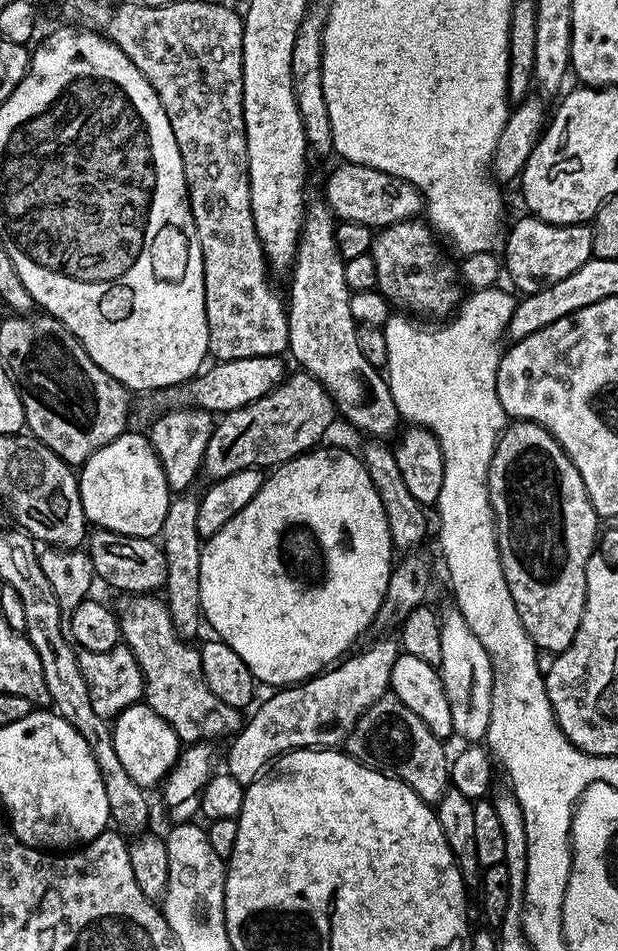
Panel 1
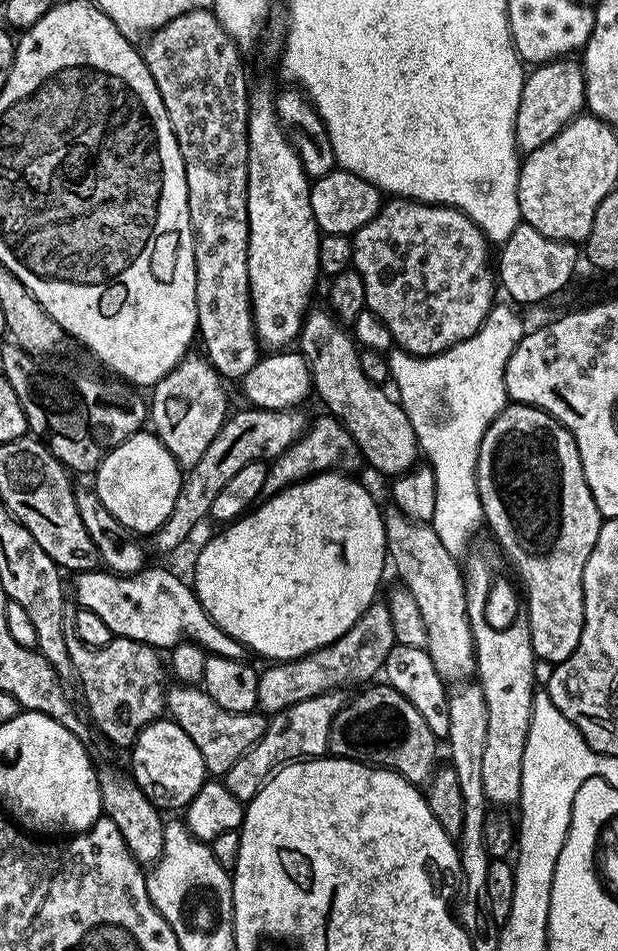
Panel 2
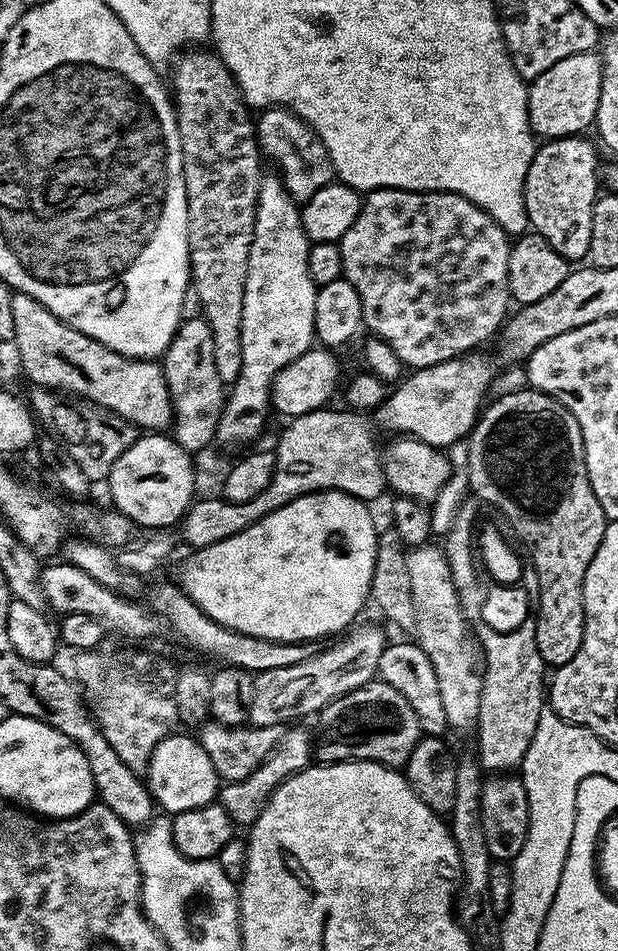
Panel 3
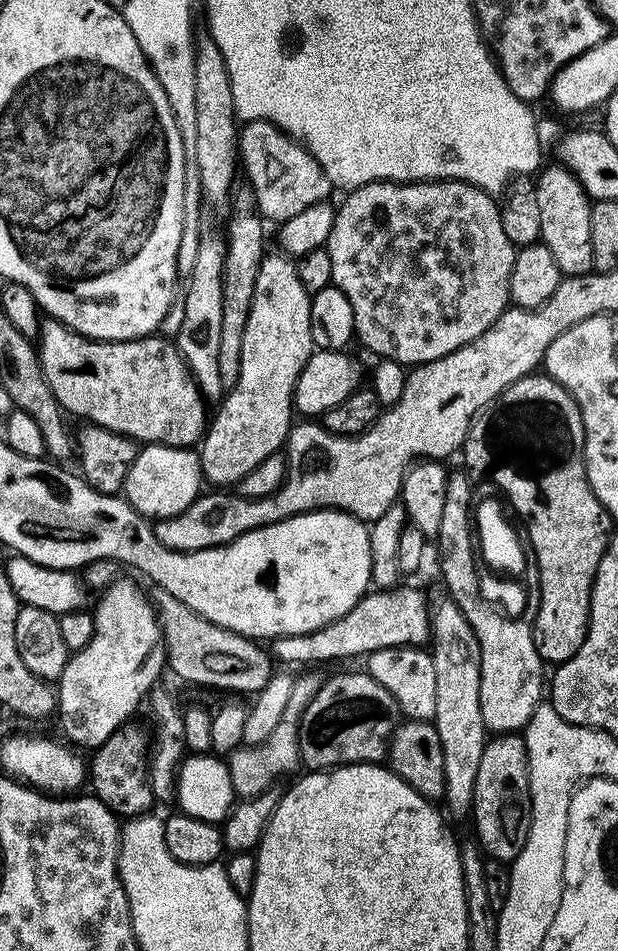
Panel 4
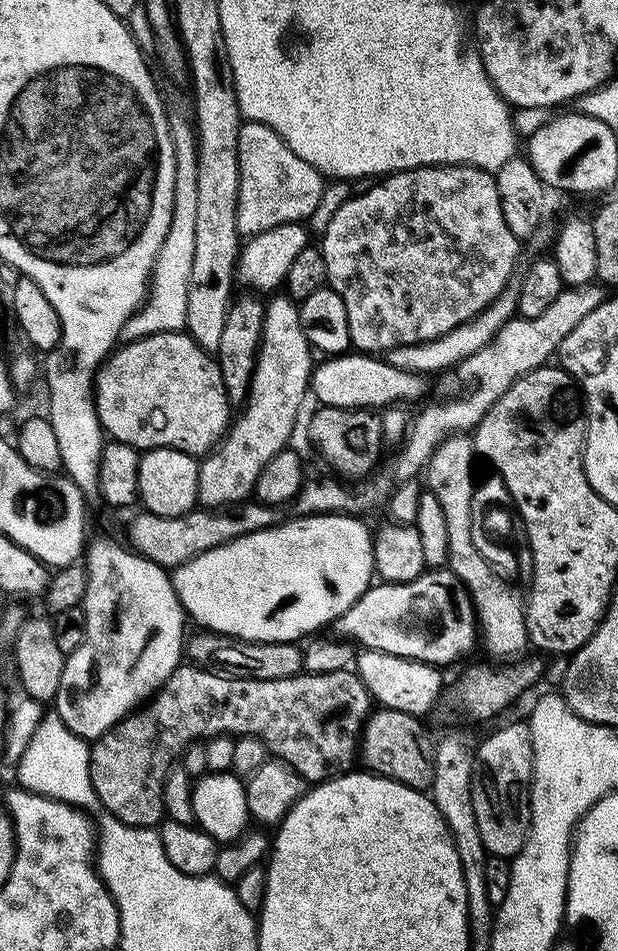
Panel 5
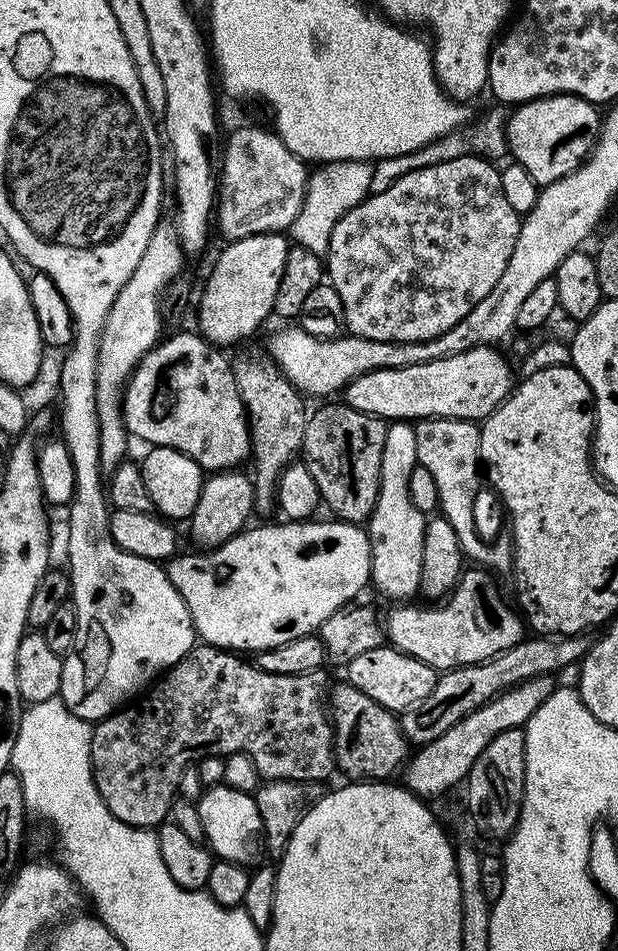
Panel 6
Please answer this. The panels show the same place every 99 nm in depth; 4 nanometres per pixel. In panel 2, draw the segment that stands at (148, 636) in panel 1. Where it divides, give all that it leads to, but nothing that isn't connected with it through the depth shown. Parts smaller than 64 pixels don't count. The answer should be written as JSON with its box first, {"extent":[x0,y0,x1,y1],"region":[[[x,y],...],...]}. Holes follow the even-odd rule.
{"extent":[166,683,269,778],"region":[[[177,683],[175,687],[169,687],[166,692],[167,715],[182,726],[182,730],[190,734],[190,742],[198,746],[198,754],[202,754],[204,759],[205,773],[222,778],[230,766],[234,766],[234,762],[254,747],[258,738],[262,738],[269,717],[259,711],[234,714],[230,710],[222,710],[222,706],[218,706],[218,702],[214,702],[214,698],[210,698],[210,694],[206,694],[200,686]]]}

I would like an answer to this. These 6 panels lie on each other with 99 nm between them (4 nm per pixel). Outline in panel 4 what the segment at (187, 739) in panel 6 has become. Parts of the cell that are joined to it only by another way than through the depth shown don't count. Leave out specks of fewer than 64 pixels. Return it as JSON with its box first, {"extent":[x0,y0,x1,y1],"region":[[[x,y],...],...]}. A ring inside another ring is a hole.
{"extent":[90,671,402,818],"region":[[[367,671],[328,676],[301,716],[300,754],[316,770],[346,764],[380,764],[387,757],[388,745],[401,722],[402,713],[394,694]],[[129,722],[120,728],[106,742],[102,742],[90,756],[91,795],[98,797],[110,811],[120,818],[135,818],[153,811],[154,797],[148,781],[148,757],[150,736]]]}

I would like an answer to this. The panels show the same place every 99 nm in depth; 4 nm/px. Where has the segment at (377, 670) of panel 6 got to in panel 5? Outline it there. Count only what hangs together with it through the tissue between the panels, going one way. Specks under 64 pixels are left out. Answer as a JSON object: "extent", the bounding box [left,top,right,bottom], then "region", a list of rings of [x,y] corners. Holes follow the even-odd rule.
{"extent":[354,648,446,718],"region":[[[373,648],[361,651],[355,657],[354,671],[379,707],[402,710],[421,718],[427,717],[427,712],[435,704],[437,707],[446,684],[440,677],[441,669],[437,665],[402,658],[398,654],[386,654]]]}

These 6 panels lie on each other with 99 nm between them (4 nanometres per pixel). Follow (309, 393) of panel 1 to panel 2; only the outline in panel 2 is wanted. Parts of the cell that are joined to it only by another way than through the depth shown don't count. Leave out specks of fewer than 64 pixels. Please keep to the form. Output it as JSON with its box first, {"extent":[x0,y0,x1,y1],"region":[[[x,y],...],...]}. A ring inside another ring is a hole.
{"extent":[151,407,309,552],"region":[[[245,407],[245,412],[233,411],[225,420],[222,430],[210,442],[206,454],[198,462],[198,466],[187,469],[183,473],[178,498],[174,502],[174,510],[170,510],[170,518],[151,537],[152,544],[160,552],[172,552],[200,523],[209,519],[214,497],[222,491],[222,486],[255,460],[271,462],[289,448],[292,443],[303,436],[309,423],[296,408],[270,410],[269,408]]]}

